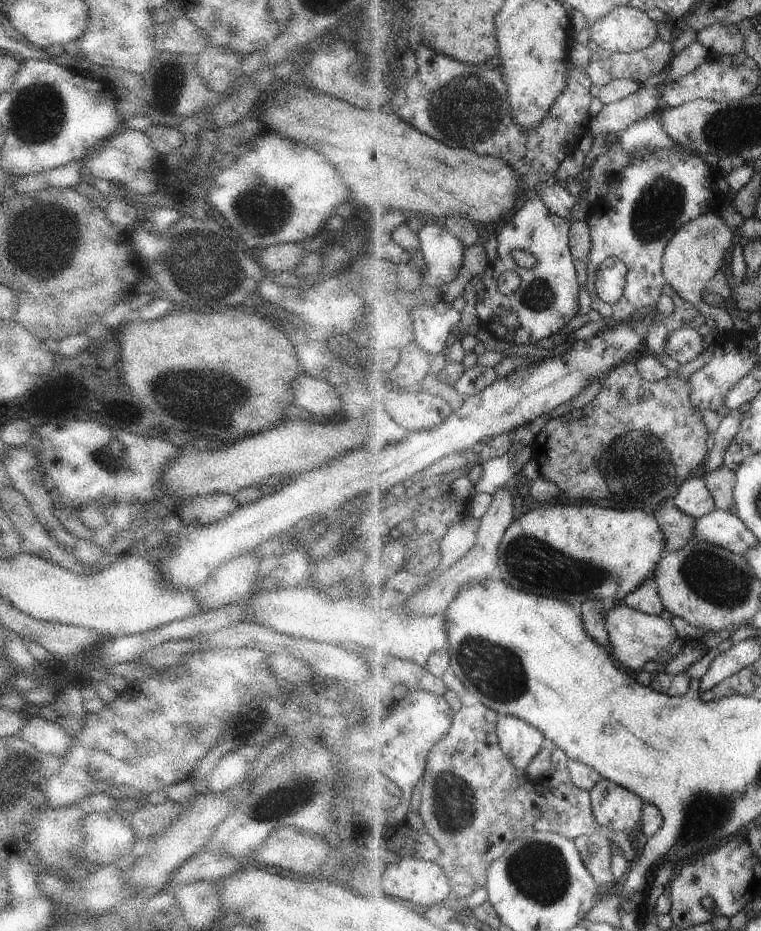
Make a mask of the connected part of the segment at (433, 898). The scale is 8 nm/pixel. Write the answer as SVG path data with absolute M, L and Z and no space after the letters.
M401 857L391 863L383 873L381 882L384 892L402 899L418 909L429 908L444 902L452 893L452 881L445 870L434 862L417 857Z

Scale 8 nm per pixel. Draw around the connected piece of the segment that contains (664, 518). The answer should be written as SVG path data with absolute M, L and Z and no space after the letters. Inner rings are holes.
M666 502L654 513L665 535L665 552L671 554L687 546L695 538L697 519Z

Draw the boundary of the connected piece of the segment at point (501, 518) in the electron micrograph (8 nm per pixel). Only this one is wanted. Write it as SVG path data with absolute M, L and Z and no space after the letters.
M511 485L500 487L497 493L493 495L492 503L488 507L488 511L480 518L481 527L477 530L477 544L473 546L469 555L459 560L449 571L441 574L434 579L427 588L423 588L419 594L411 596L405 604L405 608L409 608L413 614L425 614L425 616L433 616L439 612L447 612L449 606L459 592L463 592L463 588L467 588L471 582L485 582L492 576L497 576L499 567L499 544L507 532L507 528L514 522L513 519L513 494L511 494Z

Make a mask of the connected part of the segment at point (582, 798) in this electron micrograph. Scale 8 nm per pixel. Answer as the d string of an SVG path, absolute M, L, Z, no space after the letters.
M554 746L552 766L549 772L539 780L542 786L542 794L548 798L549 811L541 816L540 820L534 825L535 831L554 832L577 839L582 835L591 835L595 832L603 831L601 824L596 820L593 813L592 798L589 790L578 788L569 774L569 766L566 761L567 752Z

